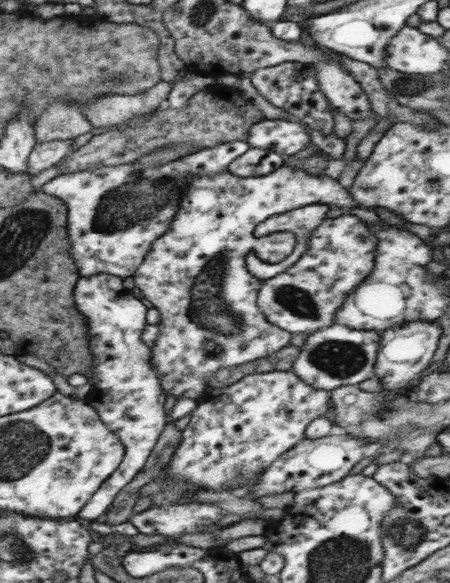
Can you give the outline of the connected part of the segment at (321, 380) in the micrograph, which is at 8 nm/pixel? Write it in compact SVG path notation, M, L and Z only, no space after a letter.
M338 323L308 335L298 357L292 363L292 370L314 388L330 390L343 385L357 385L376 373L380 333L354 330Z

